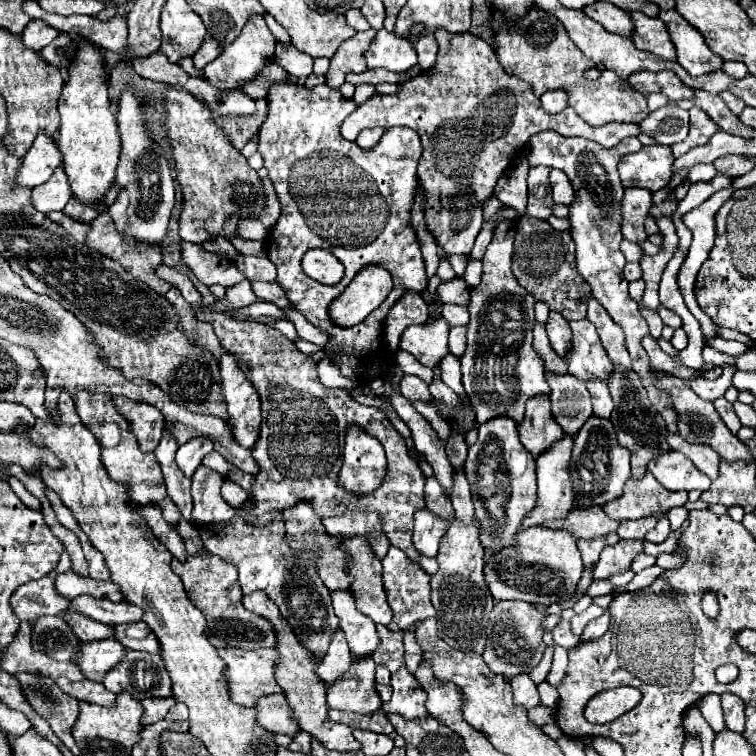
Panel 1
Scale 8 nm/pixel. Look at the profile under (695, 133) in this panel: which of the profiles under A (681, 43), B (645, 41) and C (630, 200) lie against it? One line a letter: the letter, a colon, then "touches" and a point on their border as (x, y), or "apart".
A: apart
B: apart
C: apart

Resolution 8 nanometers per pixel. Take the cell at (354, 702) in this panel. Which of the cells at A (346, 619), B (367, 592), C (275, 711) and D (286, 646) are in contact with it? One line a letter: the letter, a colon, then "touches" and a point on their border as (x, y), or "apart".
A: touches (360, 658)
B: apart
C: apart
D: touches (326, 699)

